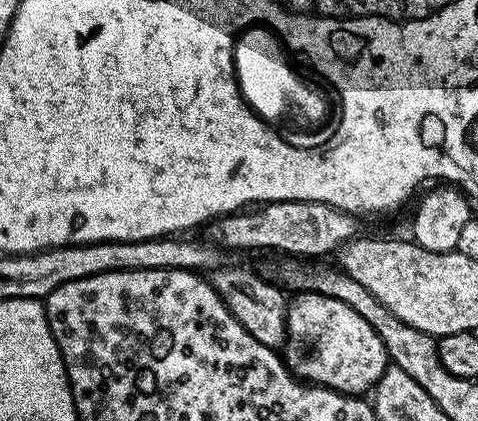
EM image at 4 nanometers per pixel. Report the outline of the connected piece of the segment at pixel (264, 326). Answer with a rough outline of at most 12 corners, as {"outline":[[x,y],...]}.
{"outline":[[248,269],[210,280],[230,315],[275,350],[285,344],[289,298]]}

